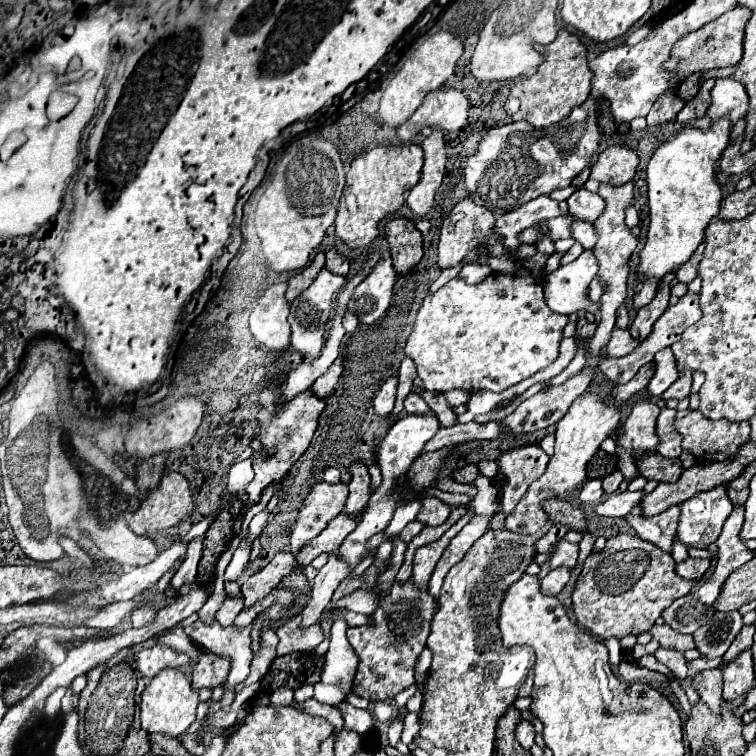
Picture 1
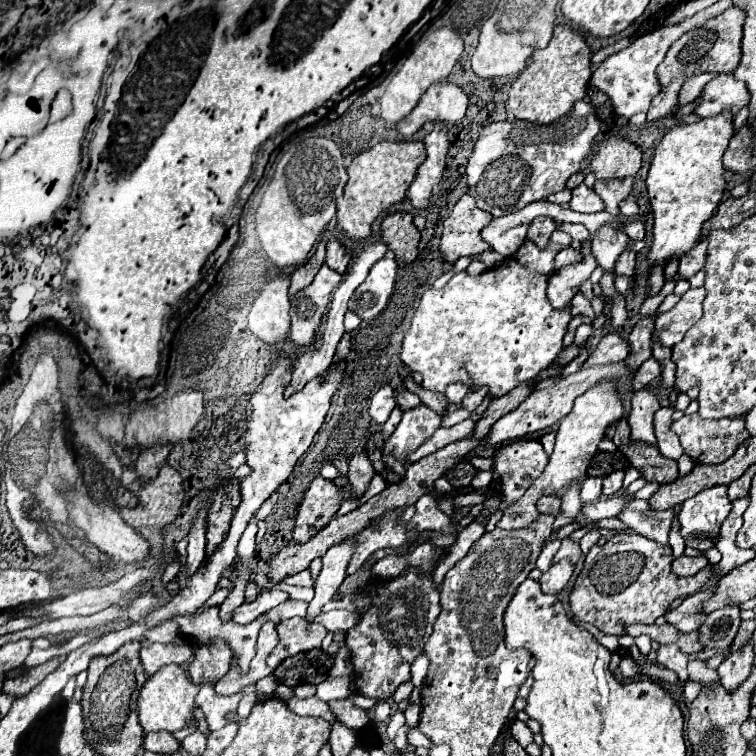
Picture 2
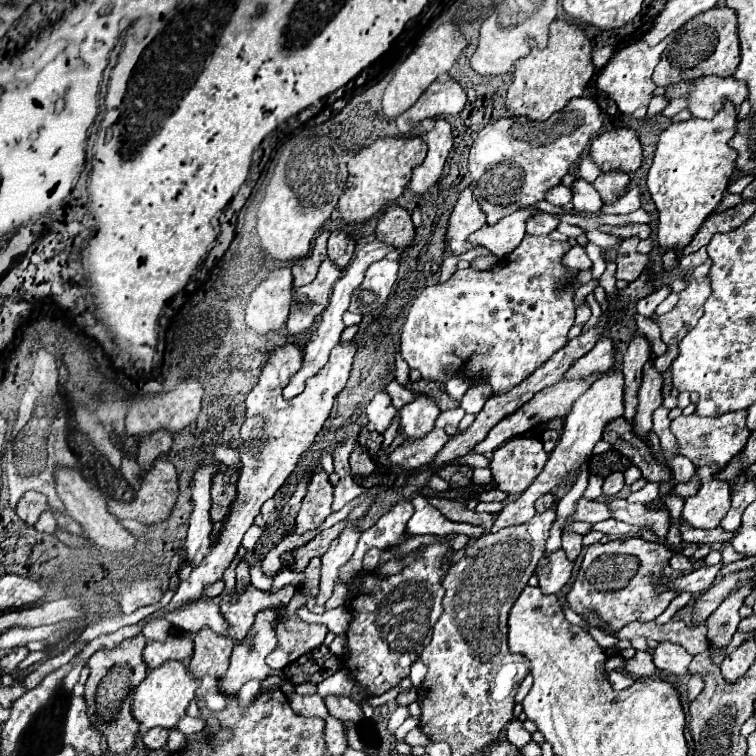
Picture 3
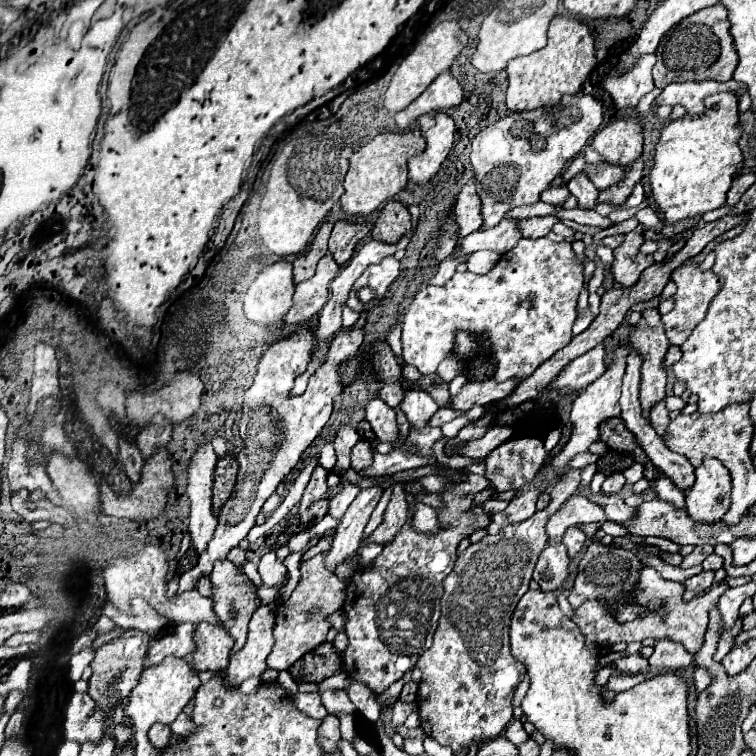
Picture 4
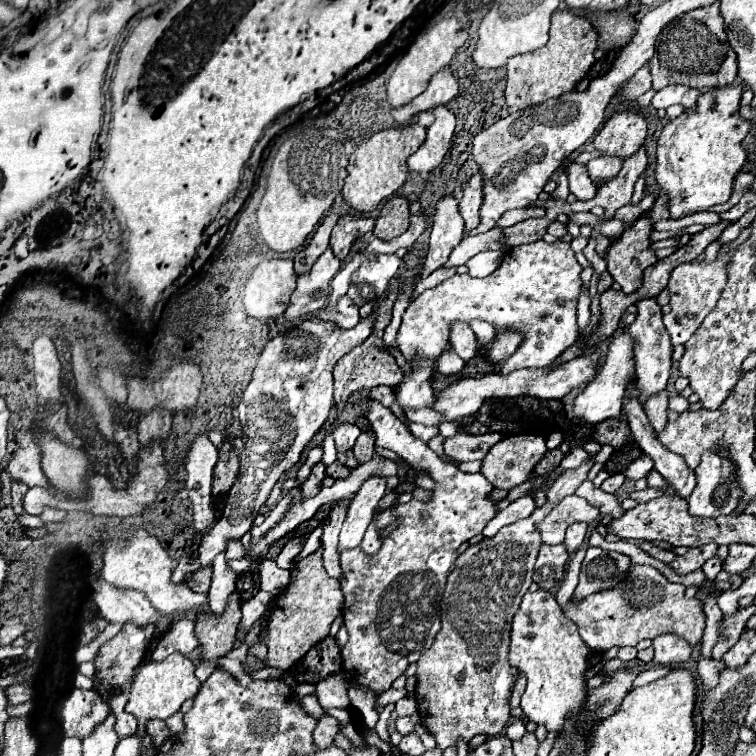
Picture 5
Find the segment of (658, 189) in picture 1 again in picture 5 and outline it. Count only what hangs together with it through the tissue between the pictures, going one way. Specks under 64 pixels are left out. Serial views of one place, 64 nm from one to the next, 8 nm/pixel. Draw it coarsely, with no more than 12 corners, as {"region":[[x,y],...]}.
{"region":[[742,86],[664,126],[656,184],[672,220],[730,198],[746,160]]}

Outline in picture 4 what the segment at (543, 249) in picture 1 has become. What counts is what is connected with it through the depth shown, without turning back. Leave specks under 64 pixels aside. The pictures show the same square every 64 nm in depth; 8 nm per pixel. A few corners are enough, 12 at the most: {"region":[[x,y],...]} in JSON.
{"region":[[534,216],[520,222],[524,238],[546,236],[556,216]]}

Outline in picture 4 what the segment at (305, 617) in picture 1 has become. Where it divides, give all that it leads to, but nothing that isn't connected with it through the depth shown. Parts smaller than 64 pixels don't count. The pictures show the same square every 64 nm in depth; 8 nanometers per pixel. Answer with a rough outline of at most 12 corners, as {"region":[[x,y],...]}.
{"region":[[382,488],[360,490],[336,528],[326,568],[358,550]]}

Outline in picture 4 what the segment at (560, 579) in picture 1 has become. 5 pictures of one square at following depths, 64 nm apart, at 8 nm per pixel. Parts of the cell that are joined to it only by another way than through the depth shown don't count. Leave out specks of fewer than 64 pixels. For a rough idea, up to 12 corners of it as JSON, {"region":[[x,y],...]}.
{"region":[[564,544],[546,546],[534,580],[556,592],[568,576]]}

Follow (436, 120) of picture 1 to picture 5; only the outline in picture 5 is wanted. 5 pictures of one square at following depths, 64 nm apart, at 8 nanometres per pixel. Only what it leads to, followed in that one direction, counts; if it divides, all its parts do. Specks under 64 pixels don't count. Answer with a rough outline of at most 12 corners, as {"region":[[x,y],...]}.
{"region":[[450,68],[434,74],[430,86],[404,108],[394,108],[398,124],[446,106],[458,96]]}

